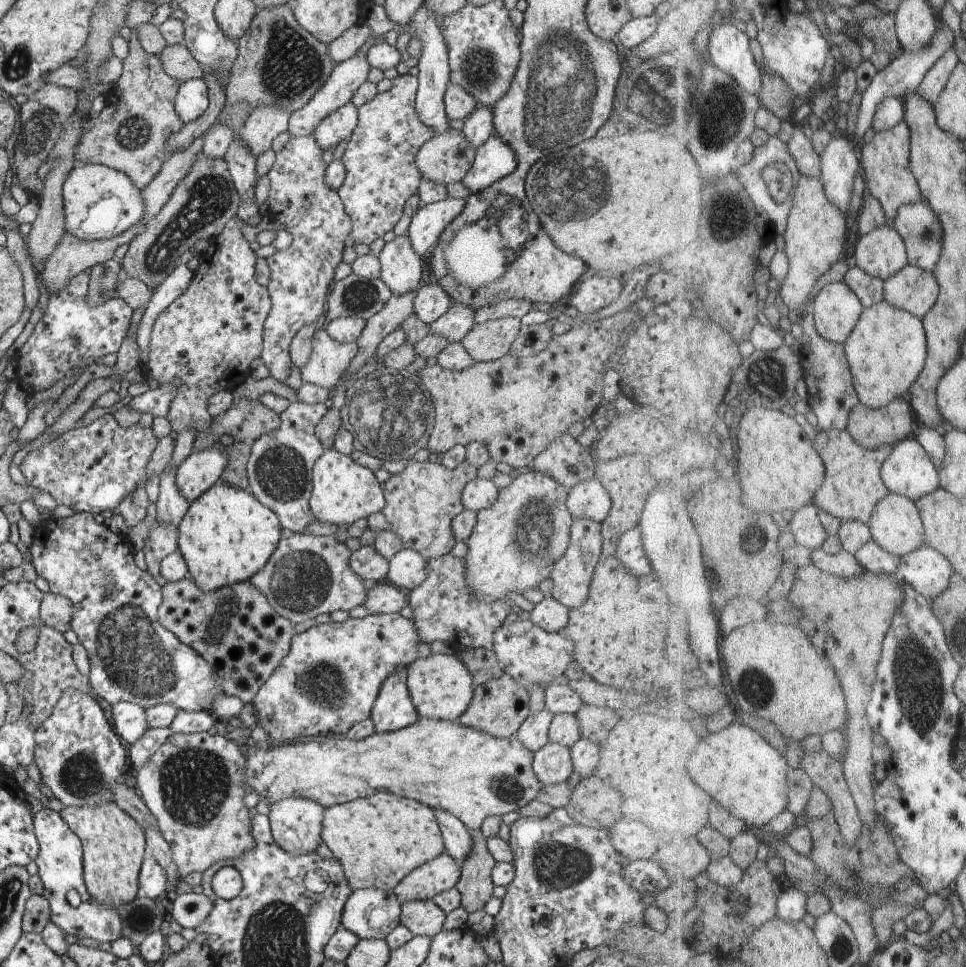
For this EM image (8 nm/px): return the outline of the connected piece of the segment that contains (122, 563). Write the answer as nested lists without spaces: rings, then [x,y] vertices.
[[[86,511],[74,512],[72,516],[64,517],[63,519],[46,519],[42,521],[40,529],[44,530],[44,534],[41,537],[34,536],[33,543],[29,548],[31,552],[30,561],[36,568],[37,576],[42,576],[44,580],[48,580],[50,593],[65,596],[73,602],[74,614],[72,615],[71,629],[76,633],[79,643],[88,652],[91,665],[89,666],[89,675],[87,677],[97,697],[100,696],[102,700],[106,700],[112,706],[120,701],[130,701],[141,706],[143,709],[147,709],[160,703],[168,703],[175,706],[178,711],[208,711],[212,713],[213,701],[226,695],[223,692],[223,680],[218,678],[214,667],[209,662],[206,662],[204,657],[201,657],[193,648],[186,646],[171,630],[163,627],[163,624],[159,621],[159,606],[163,601],[162,588],[148,571],[141,570],[134,563],[135,553],[126,538],[120,534],[112,533],[104,523],[96,523],[93,514]]]

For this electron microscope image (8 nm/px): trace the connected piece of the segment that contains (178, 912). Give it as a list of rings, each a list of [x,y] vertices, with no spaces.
[[[193,891],[178,895],[173,902],[172,919],[184,928],[196,928],[212,910],[212,901]]]

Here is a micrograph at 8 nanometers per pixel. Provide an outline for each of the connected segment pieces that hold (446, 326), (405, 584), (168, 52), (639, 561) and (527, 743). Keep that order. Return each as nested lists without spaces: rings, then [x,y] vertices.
[[[453,302],[452,306],[438,320],[430,324],[435,335],[448,339],[450,343],[460,343],[462,338],[475,325],[475,310],[462,303]]]
[[[402,549],[389,560],[387,580],[405,592],[416,588],[427,577],[427,560],[415,550]]]
[[[183,43],[167,45],[160,58],[164,70],[182,82],[204,76],[201,64],[190,54],[188,47]]]
[[[638,526],[626,531],[617,544],[615,556],[621,562],[623,569],[633,577],[648,577],[654,573],[646,551],[642,548],[641,532]]]
[[[546,708],[536,714],[532,714],[522,723],[522,726],[515,732],[514,736],[531,753],[538,752],[549,742],[548,731],[553,717],[554,715]]]

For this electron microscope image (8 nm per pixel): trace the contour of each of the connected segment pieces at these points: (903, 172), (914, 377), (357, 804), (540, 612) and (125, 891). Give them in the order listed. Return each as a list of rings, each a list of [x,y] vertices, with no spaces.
[[[906,120],[898,126],[876,134],[871,143],[862,144],[863,168],[869,178],[870,196],[879,198],[889,216],[890,226],[896,226],[903,206],[925,200],[918,177],[911,169],[913,130]]]
[[[888,302],[867,307],[863,320],[847,342],[861,402],[881,409],[898,399],[910,397],[930,358],[930,338],[925,319]]]
[[[384,792],[325,809],[321,840],[342,865],[353,890],[376,887],[392,891],[415,868],[445,852],[445,842],[432,808]]]
[[[548,594],[531,611],[530,620],[551,633],[560,632],[569,621],[569,609]]]
[[[116,803],[66,807],[59,815],[83,846],[83,873],[89,895],[109,909],[120,909],[139,894],[139,874],[146,857],[143,828]]]

